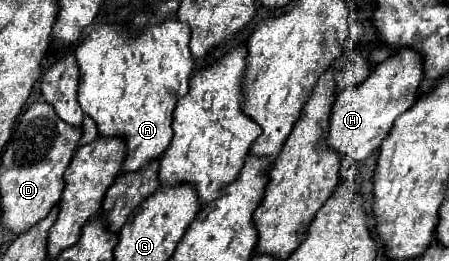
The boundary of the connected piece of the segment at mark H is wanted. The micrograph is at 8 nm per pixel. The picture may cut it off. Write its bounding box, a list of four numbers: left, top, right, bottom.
[327,48,423,162]

